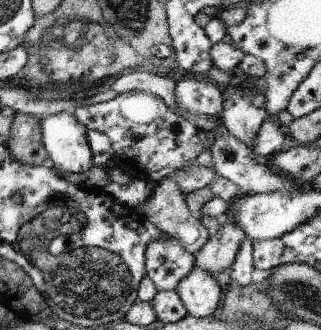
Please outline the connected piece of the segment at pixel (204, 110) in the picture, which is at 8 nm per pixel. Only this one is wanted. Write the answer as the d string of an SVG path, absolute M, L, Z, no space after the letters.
M178 76L177 87L175 87L175 101L177 107L189 115L211 115L218 116L223 111L223 87L205 82L202 79L187 79Z

